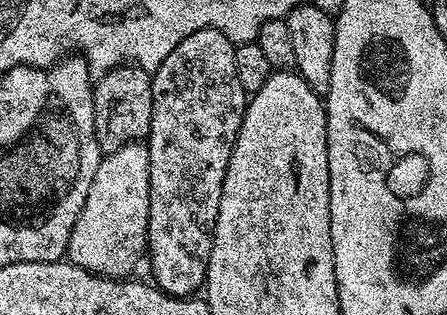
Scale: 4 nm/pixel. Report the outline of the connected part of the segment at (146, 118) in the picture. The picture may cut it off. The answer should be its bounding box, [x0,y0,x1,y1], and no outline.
[92,64,152,153]

